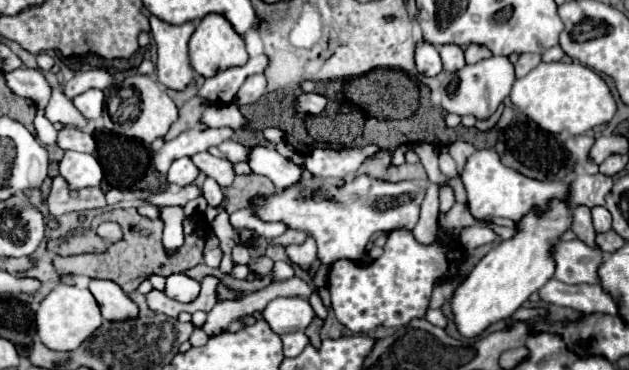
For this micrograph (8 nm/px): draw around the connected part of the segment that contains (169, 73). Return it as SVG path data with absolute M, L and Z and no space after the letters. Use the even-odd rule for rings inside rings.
M149 17L151 33L157 41L157 79L173 91L183 91L193 81L193 67L187 57L187 43L195 31L193 23L169 25L157 17Z

